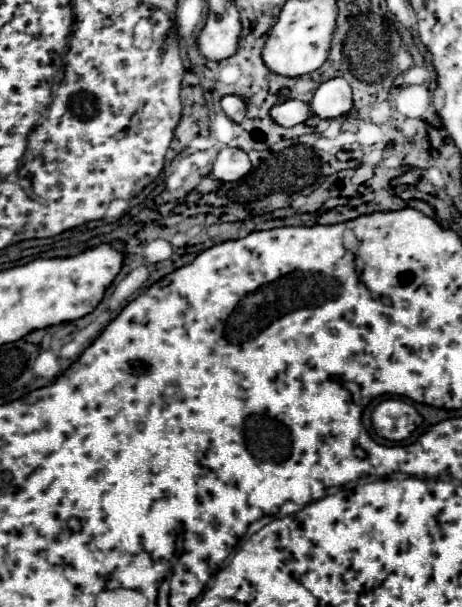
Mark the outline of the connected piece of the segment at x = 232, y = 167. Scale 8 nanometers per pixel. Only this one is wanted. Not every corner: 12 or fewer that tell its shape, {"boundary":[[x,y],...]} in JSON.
{"boundary":[[224,148],[212,176],[236,182],[246,176],[250,160],[240,148]]}

